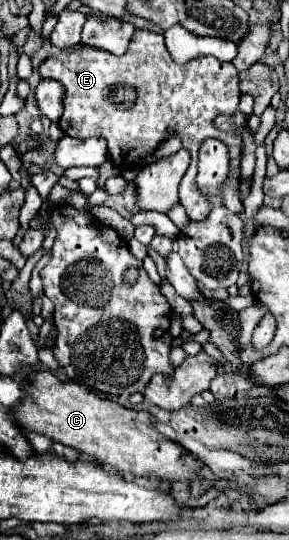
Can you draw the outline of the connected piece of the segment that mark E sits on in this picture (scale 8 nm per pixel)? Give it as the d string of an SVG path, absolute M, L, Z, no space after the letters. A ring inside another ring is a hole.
M136 30L132 34L130 46L124 56L114 56L104 50L90 46L80 46L78 50L64 52L56 58L46 58L38 68L42 78L54 78L66 88L64 114L58 122L60 130L68 136L90 138L100 136L108 140L110 160L118 168L128 168L138 164L146 154L152 154L160 142L164 142L166 130L172 128L180 136L184 148L190 152L192 162L179 185L179 203L186 208L190 220L204 220L208 216L208 196L196 186L196 158L200 142L204 138L220 138L228 146L230 172L221 192L225 193L225 206L232 212L242 212L239 198L240 178L240 136L218 132L214 128L214 118L218 114L234 116L238 110L240 90L238 90L238 70L234 64L220 62L212 56L200 56L188 64L176 64L166 46L164 36L158 32ZM114 82L130 84L138 90L138 100L132 110L114 110L108 100L108 86Z

